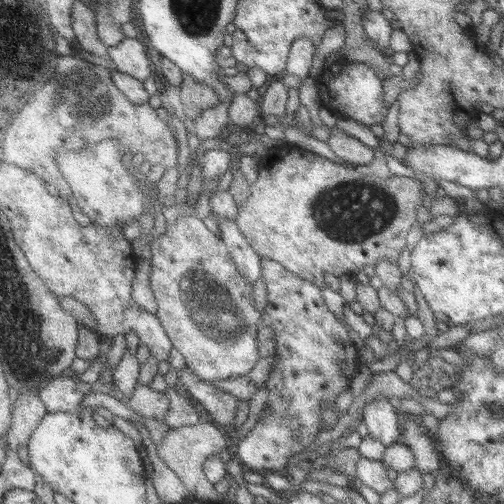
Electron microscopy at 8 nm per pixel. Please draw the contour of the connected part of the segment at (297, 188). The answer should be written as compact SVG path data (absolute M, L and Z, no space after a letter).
M290 145L268 146L258 163L259 169L256 180L248 185L247 198L242 202L242 205L236 207L236 215L232 221L235 223L237 231L244 236L245 243L259 256L260 260L266 259L275 262L282 268L285 268L290 274L312 283L319 289L325 285L323 274L331 274L331 276L339 279L345 273L356 274L362 271L364 266L374 267L377 261L383 259L395 263L399 254L406 246L406 236L409 227L416 223L416 208L419 204L426 203L421 184L413 177L385 175L384 178L377 178L370 174L361 174L360 171L345 168L343 164L329 161L329 159L320 157L311 151L291 149Z

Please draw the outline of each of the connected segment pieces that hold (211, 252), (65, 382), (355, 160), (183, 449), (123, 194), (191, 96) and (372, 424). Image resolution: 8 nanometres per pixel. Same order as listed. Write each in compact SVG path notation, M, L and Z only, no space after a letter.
M189 210L178 214L173 223L166 224L163 234L151 241L149 252L149 288L157 303L154 316L172 348L183 357L186 368L199 380L210 383L247 375L259 358L256 329L265 322L251 297L252 285L237 273L237 267L220 238L209 232L201 219Z
M55 377L43 385L37 394L47 413L77 413L83 399L89 395L89 385L71 377Z
M331 127L331 134L327 138L327 146L329 150L341 158L345 163L352 165L369 164L374 157L374 150L363 145L355 137L350 137L341 133L334 127Z
M200 422L199 425L183 426L168 429L155 445L156 457L182 482L192 498L202 500L218 500L214 484L205 480L202 464L209 455L218 455L220 451L231 449L227 438L223 437L222 430L212 422Z
M112 138L85 148L83 152L59 152L57 166L61 176L71 188L73 198L77 200L79 210L89 220L102 227L122 227L125 222L133 221L142 212L143 197L137 188L136 171L127 174L121 163L118 142Z
M189 74L182 75L179 84L179 98L184 112L184 120L189 125L199 112L218 103L218 94L205 83L198 83Z
M387 399L367 402L362 409L362 423L367 434L384 447L400 442L400 418Z

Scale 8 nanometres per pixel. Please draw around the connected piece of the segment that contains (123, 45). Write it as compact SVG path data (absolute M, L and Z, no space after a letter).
M124 37L115 46L108 47L107 56L121 74L139 82L152 77L146 48L137 39Z

